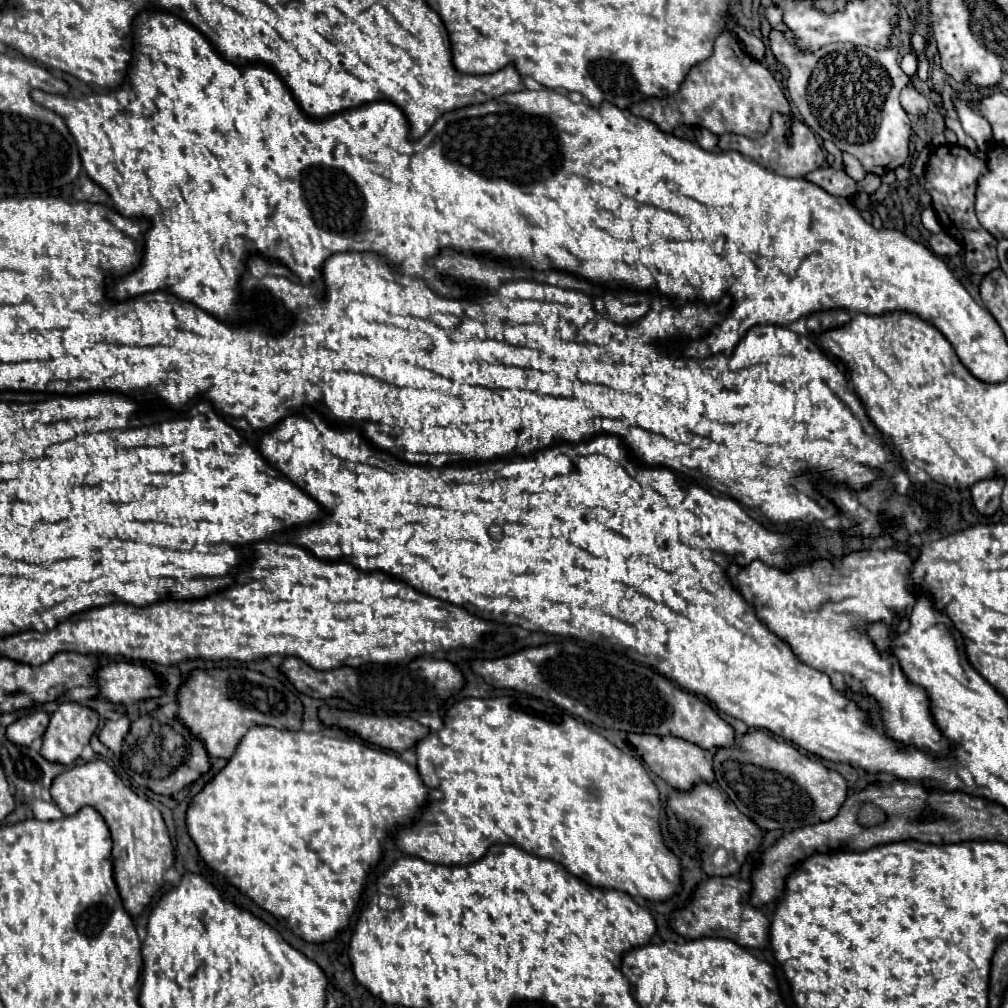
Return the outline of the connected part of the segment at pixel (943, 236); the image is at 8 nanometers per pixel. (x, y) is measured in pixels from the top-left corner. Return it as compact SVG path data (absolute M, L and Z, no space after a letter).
M937 233L937 235L931 235L929 239L929 247L933 249L933 253L941 255L941 257L951 257L951 255L957 255L959 253L959 245L955 239L951 239L947 233Z

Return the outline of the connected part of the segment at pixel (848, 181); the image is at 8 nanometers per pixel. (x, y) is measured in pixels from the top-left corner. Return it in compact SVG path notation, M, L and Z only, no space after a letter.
M821 167L817 171L811 171L805 175L805 179L837 197L851 197L857 191L857 183L845 171L837 171L833 167Z

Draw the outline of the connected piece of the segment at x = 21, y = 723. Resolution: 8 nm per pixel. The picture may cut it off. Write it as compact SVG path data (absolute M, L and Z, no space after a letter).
M43 711L27 715L7 727L7 739L11 739L11 743L31 745L35 739L39 739L45 733L47 723L49 723L49 715Z

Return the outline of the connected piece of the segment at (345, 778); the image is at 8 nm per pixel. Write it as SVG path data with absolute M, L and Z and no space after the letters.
M255 725L239 741L233 757L225 763L225 767L215 777L211 777L203 785L203 789L191 799L191 803L187 807L187 831L197 845L201 859L213 871L221 873L229 885L233 885L243 895L253 899L259 907L269 911L279 921L285 921L285 925L297 937L311 941L311 943L323 943L323 941L333 939L341 929L347 927L349 917L353 915L357 901L361 897L361 891L365 887L367 871L373 865L377 865L377 861L381 859L381 845L389 839L389 833L397 825L409 825L423 803L427 803L429 799L441 799L441 797L443 797L441 791L433 791L423 785L423 781L413 765L407 765L395 753L373 749L352 736L349 736L348 739L348 735L342 730L322 728L317 733L305 733L305 731L277 729L271 725Z

